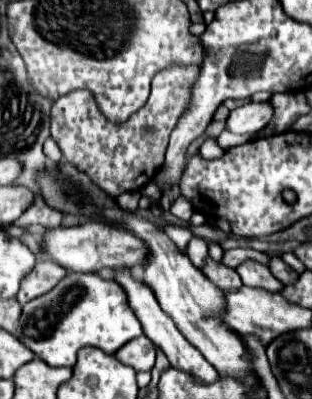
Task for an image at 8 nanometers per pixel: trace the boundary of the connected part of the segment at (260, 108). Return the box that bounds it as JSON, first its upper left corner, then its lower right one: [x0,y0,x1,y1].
[225,103,273,135]

